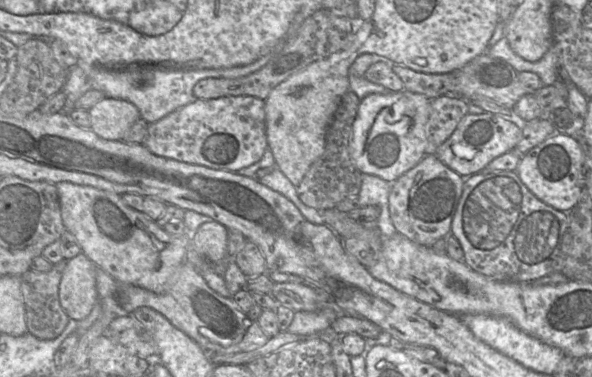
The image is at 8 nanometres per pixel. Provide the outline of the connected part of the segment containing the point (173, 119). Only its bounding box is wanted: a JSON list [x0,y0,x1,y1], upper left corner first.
[142,95,268,172]

